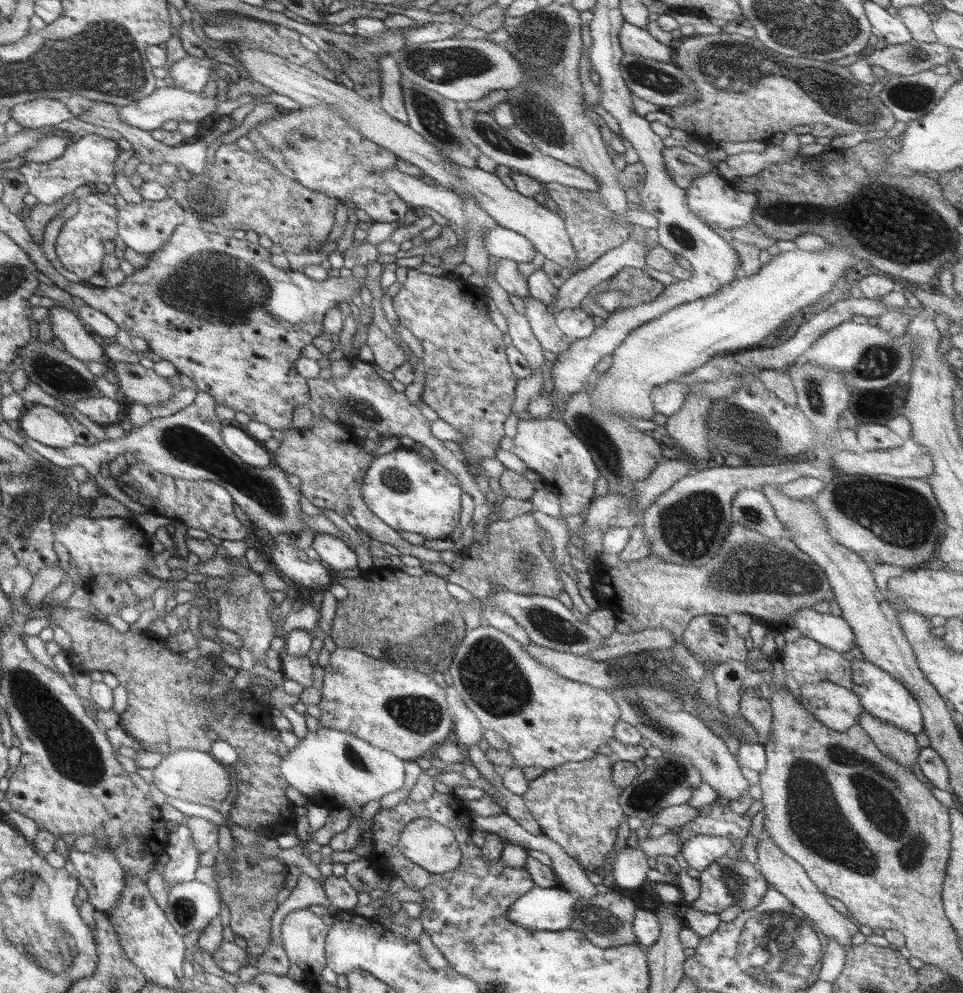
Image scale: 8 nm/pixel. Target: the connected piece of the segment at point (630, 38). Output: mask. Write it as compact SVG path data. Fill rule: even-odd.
M623 22L619 28L619 34L617 34L617 40L625 54L637 54L637 56L643 56L645 60L655 60L661 64L671 62L671 56L673 56L671 46L659 44L643 28Z

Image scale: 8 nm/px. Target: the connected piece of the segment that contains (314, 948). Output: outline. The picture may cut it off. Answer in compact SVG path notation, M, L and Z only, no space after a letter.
M295 910L289 912L279 926L279 946L287 954L289 964L299 966L305 976L319 976L325 968L327 932L329 926L325 926L317 914L311 910Z

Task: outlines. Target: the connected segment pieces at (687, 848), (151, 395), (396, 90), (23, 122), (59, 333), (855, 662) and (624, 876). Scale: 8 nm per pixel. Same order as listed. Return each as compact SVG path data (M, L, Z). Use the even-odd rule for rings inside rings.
M693 836L687 842L681 844L681 854L687 862L689 868L701 872L705 870L709 864L713 864L717 858L731 854L731 840L727 840L725 836Z
M115 362L109 364L109 370L117 376L117 392L127 402L139 402L143 406L165 402L169 396L175 394L175 386L167 384L161 376L153 374L153 370L145 370L139 364L123 364Z
M381 56L379 62L379 76L381 76L381 98L379 108L393 120L407 126L403 102L401 102L401 88L399 88L399 64L393 62L393 58Z
M31 100L25 104L17 104L9 110L9 120L15 120L23 130L39 130L45 126L57 126L63 120L71 120L73 116L65 108L65 104L57 100Z
M51 306L47 320L51 324L53 336L63 342L67 356L83 364L107 362L101 346L91 338L89 330L79 322L75 312L67 312L63 308Z
M853 658L851 660L851 688L849 692L853 696L857 696L859 700L859 706L869 712L871 716L875 716L877 720L881 722L887 722L887 724L893 724L909 734L917 734L923 730L923 716L921 716L921 710L917 706L917 702L913 700L913 696L907 692L905 686L901 686L899 680L895 680L891 674L883 672L881 668L877 668L875 664L867 662L865 658Z
M625 848L615 854L613 858L613 888L639 888L647 876L645 872L649 870L647 856L645 852L637 848Z

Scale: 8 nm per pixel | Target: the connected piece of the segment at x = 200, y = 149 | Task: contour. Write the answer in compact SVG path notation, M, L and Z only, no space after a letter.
M95 104L91 110L87 110L85 114L81 114L81 116L77 116L77 120L83 120L85 124L93 124L93 126L103 126L103 128L109 128L109 130L115 130L115 132L119 132L121 134L121 138L125 138L129 144L131 144L131 148L133 148L133 154L141 160L141 164L163 164L163 162L167 162L167 164L173 164L173 166L183 166L185 170L189 170L189 174L199 174L199 172L203 172L205 170L205 152L207 152L207 148L211 146L209 142L205 142L205 140L193 140L193 142L189 142L189 144L179 144L179 146L175 146L175 148L169 148L169 146L163 146L163 144L159 144L159 142L155 142L153 138L151 138L151 132L141 132L141 130L137 130L137 128L131 128L131 126L127 126L125 122L119 122L117 120L117 114L115 114L115 108L111 106L111 104Z

